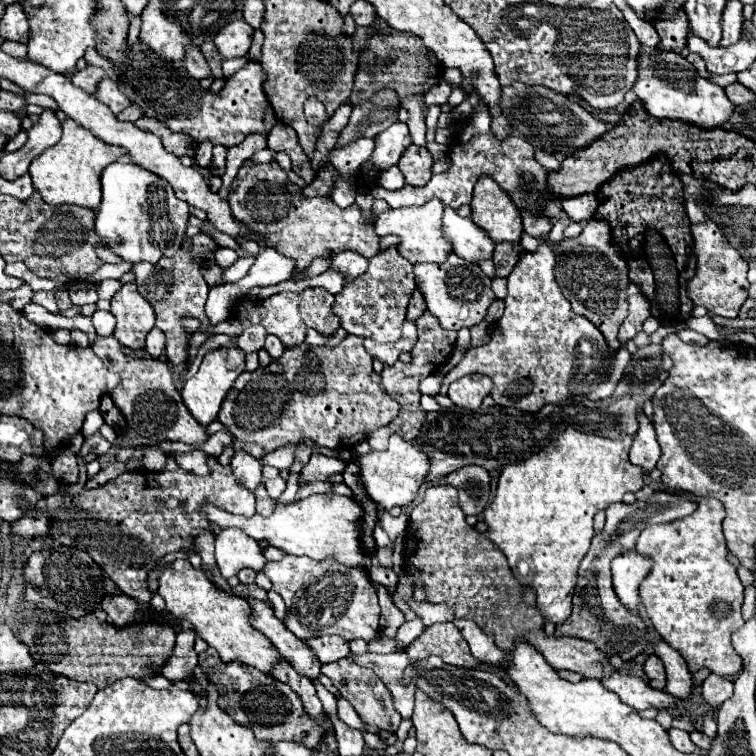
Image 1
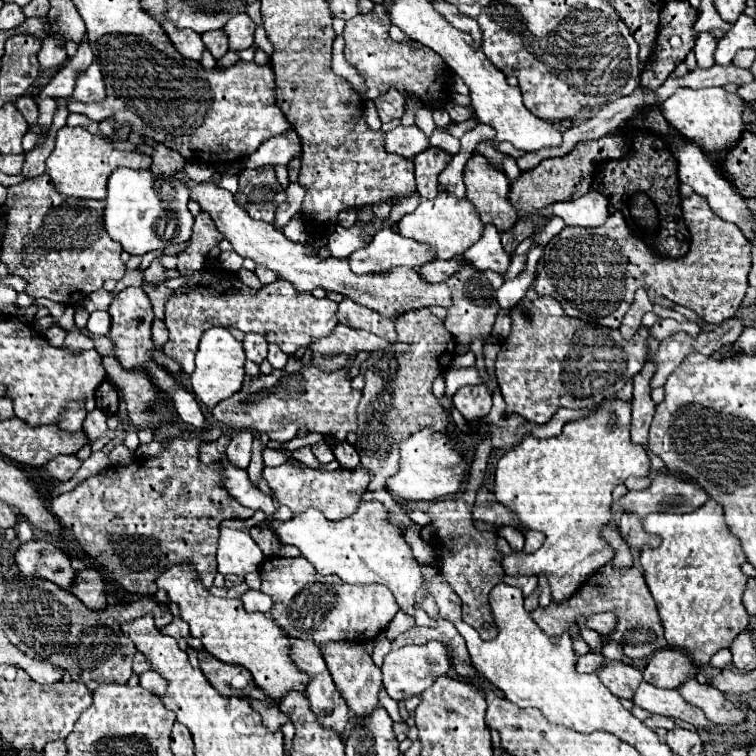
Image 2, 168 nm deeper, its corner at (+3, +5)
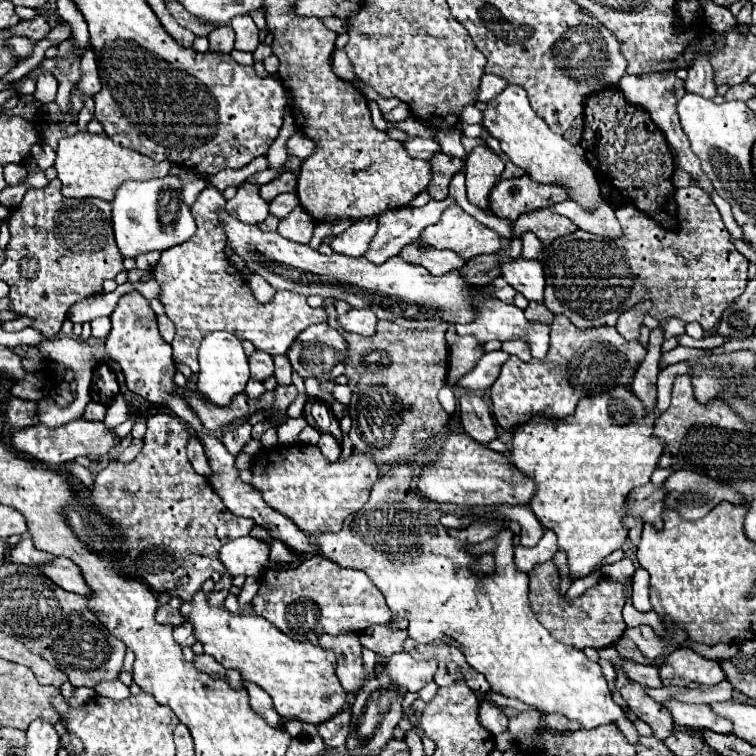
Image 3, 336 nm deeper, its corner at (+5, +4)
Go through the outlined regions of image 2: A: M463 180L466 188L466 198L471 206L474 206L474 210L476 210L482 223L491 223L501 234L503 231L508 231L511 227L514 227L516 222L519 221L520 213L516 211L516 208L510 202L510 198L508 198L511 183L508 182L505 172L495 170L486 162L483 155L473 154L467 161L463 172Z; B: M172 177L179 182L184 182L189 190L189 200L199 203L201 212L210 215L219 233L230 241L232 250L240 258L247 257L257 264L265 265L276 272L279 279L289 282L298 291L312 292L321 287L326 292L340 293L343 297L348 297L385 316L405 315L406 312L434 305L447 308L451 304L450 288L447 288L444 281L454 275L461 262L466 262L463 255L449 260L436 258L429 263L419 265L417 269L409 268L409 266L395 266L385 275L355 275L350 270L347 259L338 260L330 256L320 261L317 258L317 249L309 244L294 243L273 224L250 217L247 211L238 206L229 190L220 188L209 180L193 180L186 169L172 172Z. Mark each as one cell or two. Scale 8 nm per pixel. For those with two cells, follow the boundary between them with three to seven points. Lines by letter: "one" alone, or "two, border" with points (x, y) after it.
A: one
B: two, border (416, 269), (417, 273), (427, 282), (443, 282)

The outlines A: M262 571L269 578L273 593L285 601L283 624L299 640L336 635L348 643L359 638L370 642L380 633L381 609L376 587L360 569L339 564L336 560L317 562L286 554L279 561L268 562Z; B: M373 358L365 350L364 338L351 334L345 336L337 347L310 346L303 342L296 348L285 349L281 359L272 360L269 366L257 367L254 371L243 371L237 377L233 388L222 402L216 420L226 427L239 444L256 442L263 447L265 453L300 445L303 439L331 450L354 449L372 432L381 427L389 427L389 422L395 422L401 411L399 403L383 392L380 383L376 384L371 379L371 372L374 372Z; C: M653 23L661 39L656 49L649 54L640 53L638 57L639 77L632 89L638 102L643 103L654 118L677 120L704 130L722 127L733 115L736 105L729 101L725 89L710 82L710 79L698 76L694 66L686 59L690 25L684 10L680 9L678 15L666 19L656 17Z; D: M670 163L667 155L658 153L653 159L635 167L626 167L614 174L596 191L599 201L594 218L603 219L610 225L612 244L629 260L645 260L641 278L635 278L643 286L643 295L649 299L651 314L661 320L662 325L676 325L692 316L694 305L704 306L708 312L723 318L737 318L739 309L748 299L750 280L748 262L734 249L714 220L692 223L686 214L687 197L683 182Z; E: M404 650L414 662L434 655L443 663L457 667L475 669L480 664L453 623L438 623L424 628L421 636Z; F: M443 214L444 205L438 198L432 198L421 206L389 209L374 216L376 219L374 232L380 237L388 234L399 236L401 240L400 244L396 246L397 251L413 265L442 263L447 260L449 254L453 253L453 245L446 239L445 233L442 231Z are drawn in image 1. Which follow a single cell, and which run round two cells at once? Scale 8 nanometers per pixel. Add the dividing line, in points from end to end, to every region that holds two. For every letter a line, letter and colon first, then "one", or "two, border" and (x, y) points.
A: one
B: one
C: two, border (655, 49), (672, 50), (684, 54)
D: two, border (692, 223), (690, 235), (695, 268), (688, 279), (687, 294), (693, 305)
E: one
F: one

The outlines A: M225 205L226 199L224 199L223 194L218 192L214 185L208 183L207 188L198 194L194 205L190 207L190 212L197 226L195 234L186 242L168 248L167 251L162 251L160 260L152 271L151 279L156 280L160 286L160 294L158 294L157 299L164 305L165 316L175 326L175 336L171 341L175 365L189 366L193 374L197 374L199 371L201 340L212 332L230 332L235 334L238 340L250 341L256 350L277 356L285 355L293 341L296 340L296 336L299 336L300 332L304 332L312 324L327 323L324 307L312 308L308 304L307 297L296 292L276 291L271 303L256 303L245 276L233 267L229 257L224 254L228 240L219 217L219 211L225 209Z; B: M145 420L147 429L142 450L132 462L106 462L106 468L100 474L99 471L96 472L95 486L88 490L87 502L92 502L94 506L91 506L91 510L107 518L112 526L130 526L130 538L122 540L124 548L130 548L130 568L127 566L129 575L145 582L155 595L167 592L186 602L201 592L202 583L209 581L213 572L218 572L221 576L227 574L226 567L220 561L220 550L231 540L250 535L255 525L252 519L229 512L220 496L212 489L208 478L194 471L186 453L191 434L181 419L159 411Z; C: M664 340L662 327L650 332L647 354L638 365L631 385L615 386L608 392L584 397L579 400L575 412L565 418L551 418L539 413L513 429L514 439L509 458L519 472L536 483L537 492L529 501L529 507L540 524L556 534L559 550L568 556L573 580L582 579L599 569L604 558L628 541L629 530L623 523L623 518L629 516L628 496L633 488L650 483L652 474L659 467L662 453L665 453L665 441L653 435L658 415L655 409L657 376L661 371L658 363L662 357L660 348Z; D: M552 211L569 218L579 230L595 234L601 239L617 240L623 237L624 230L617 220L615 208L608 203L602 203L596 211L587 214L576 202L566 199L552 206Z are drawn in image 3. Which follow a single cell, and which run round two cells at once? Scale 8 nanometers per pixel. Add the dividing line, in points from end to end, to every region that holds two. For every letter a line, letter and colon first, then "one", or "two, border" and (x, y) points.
A: one
B: one
C: two, border (629, 386), (631, 391), (647, 409), (654, 409)
D: one

